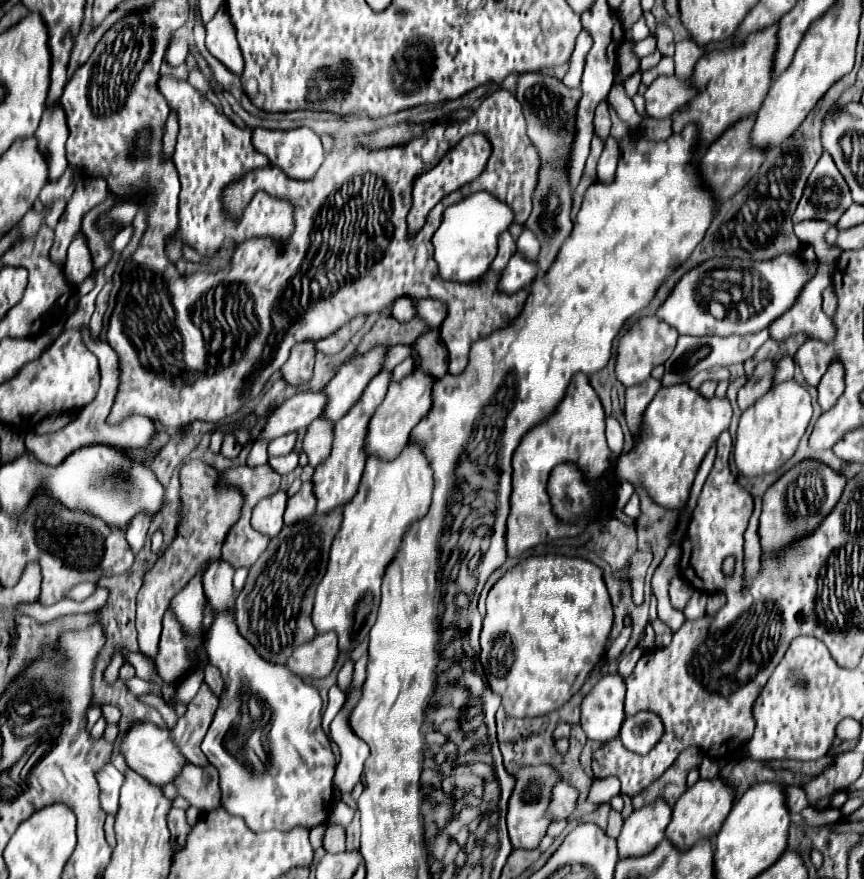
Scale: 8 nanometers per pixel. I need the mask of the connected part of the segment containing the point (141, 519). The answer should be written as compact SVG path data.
M138 513L126 527L126 539L132 547L134 553L138 553L146 541L146 533L148 533L148 527L150 527L150 521L152 521L152 515L148 513Z

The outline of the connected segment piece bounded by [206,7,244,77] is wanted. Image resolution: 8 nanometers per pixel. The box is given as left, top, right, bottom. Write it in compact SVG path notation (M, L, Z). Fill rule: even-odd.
M220 7L220 11L214 15L214 19L206 25L206 49L226 69L230 69L234 75L240 77L242 67L244 67L244 59L238 49L236 31L234 31L224 7Z

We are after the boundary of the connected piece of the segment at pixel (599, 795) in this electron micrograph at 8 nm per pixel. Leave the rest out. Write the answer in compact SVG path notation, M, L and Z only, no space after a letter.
M616 777L595 779L587 800L594 804L608 803L610 799L620 794L621 783Z

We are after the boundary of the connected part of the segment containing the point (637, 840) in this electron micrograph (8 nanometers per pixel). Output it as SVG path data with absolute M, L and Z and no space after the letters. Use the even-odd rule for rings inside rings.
M652 801L632 811L618 837L620 857L640 857L656 849L670 823L670 811L672 809L664 805L664 801Z

